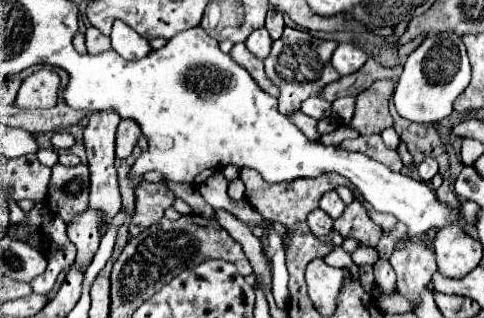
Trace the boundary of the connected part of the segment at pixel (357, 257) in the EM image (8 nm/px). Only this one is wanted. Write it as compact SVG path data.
M359 245L355 251L353 251L353 261L355 265L359 267L365 267L365 265L373 265L377 261L377 249L371 249L371 247L365 247L365 245Z

